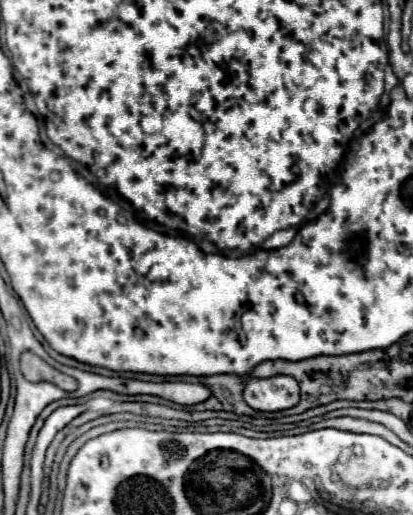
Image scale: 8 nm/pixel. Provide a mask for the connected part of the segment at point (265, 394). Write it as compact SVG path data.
M287 375L267 379L249 379L245 383L243 399L259 411L283 411L299 403L299 383Z

